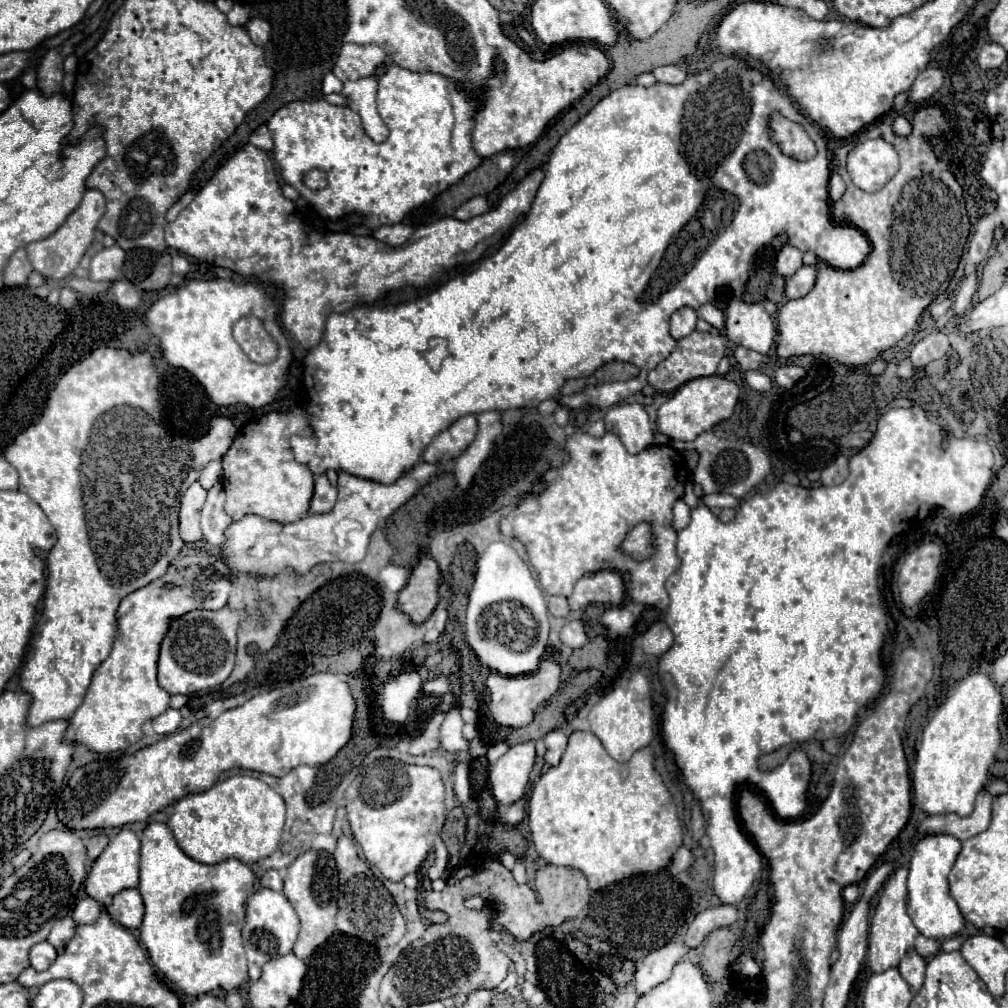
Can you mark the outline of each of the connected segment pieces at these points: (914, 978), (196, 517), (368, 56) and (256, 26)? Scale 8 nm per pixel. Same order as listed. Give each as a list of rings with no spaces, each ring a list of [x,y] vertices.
[[[908,952],[904,956],[904,960],[898,966],[902,978],[908,982],[910,990],[916,994],[922,984],[924,984],[924,970],[926,970],[926,960],[922,956],[918,956],[916,952]]]
[[[194,482],[186,494],[182,496],[180,502],[180,538],[186,544],[194,544],[202,540],[202,530],[200,530],[200,510],[206,500],[206,490]]]
[[[344,44],[334,64],[334,74],[346,80],[358,80],[372,76],[374,70],[386,60],[386,52],[376,44]]]
[[[250,18],[246,24],[244,24],[244,30],[248,32],[250,40],[256,44],[256,46],[264,46],[268,40],[270,40],[270,34],[272,34],[272,26],[268,20],[262,20],[262,18]]]

